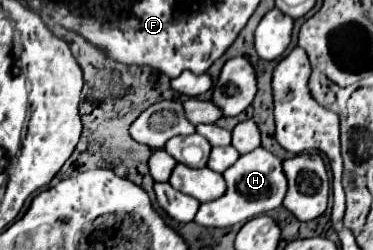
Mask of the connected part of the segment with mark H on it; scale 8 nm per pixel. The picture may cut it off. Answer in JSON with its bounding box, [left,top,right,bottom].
[194,147,286,227]

